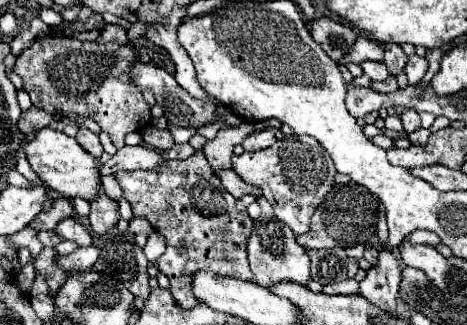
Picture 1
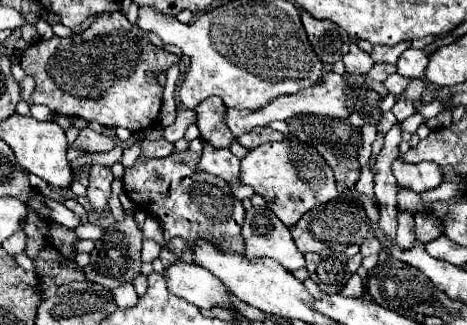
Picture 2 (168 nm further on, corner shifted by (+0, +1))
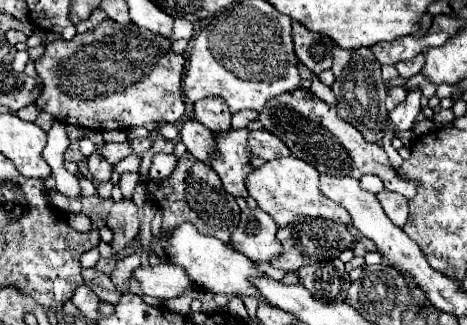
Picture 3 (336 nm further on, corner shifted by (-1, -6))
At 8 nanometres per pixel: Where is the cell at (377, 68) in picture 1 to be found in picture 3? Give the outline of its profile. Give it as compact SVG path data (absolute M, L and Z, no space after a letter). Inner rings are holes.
M334 48L332 50L334 54L334 64L332 64L332 72L334 76L340 76L342 74L342 68L348 64L348 60L352 60L352 52L350 50L344 50L344 48Z

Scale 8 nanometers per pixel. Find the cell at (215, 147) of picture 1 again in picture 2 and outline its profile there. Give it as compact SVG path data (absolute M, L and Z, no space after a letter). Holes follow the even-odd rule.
M209 97L193 107L197 115L197 127L201 131L201 139L215 145L215 147L229 147L233 135L225 123L227 107L219 97Z

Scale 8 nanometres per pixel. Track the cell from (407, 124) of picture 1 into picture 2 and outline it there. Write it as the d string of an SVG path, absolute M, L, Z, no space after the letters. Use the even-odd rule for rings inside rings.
M397 99L395 101L395 105L391 107L391 113L397 117L397 121L403 121L403 119L407 119L409 115L413 115L415 113L415 105L411 105L411 101L407 101L407 99Z

